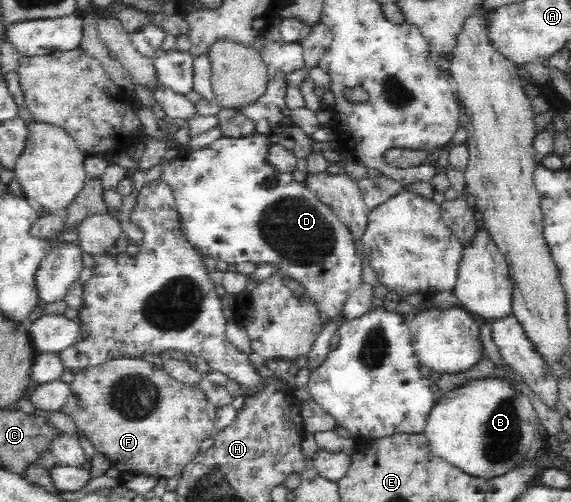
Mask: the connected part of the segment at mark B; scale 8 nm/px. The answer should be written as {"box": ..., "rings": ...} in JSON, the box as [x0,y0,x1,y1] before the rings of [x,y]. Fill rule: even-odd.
{"box":[423,377,537,479],"rings":[[[507,377],[485,378],[467,381],[455,389],[445,389],[437,403],[429,411],[423,435],[430,443],[431,451],[473,477],[491,479],[517,465],[535,439],[537,412],[527,395],[524,395]]]}

